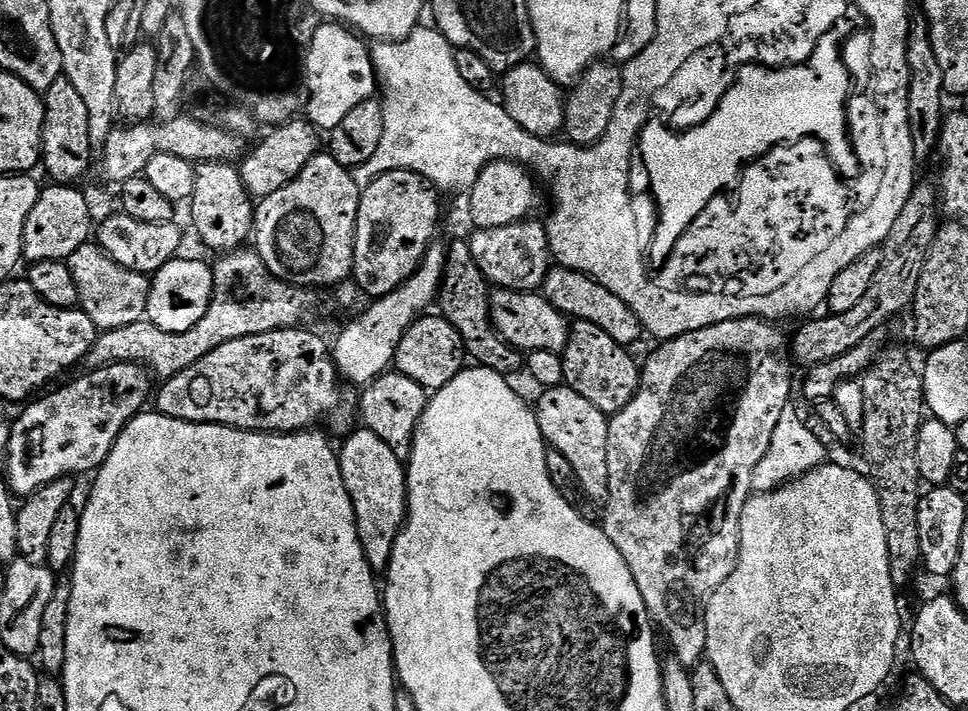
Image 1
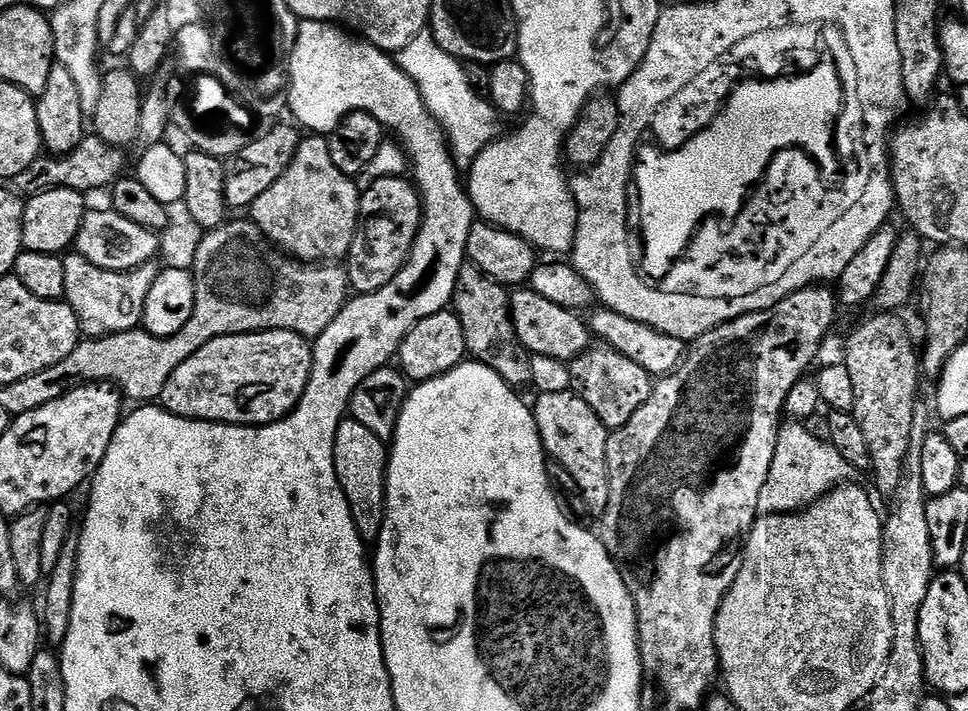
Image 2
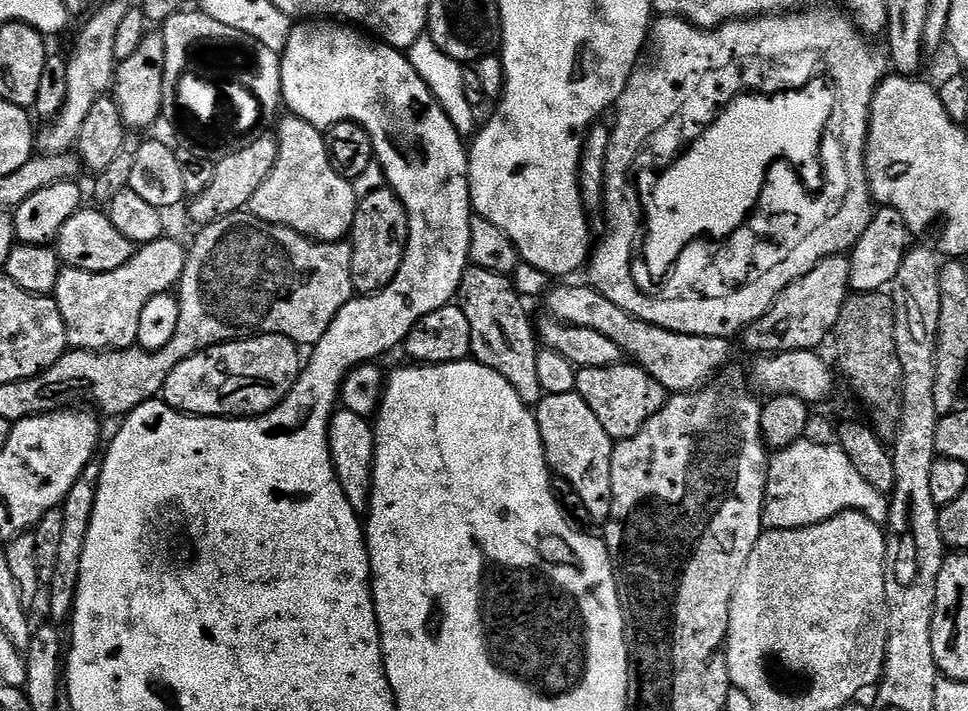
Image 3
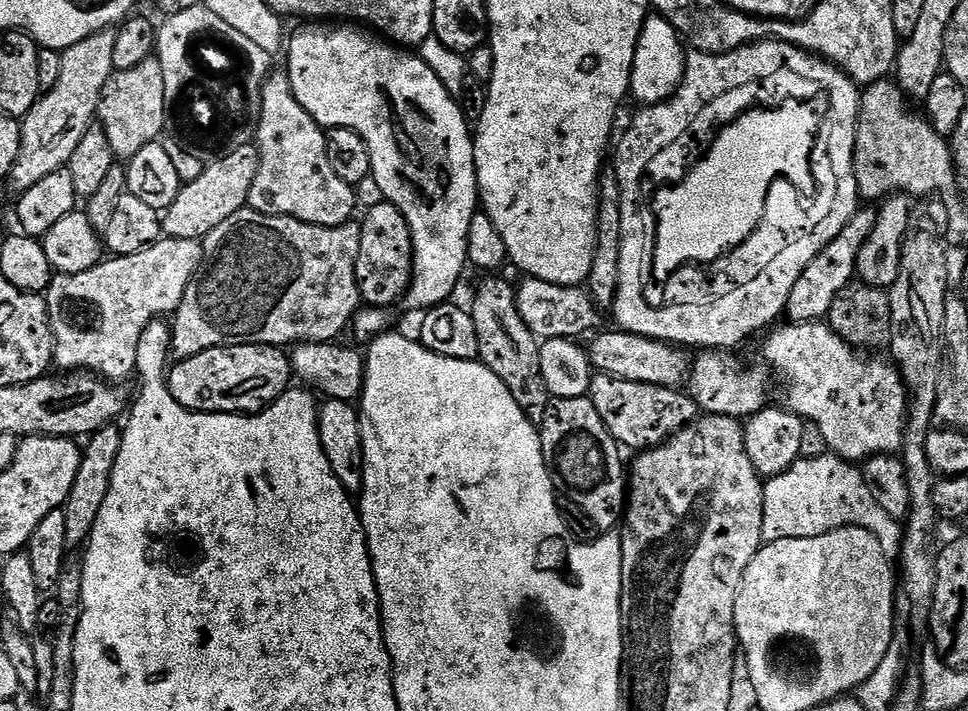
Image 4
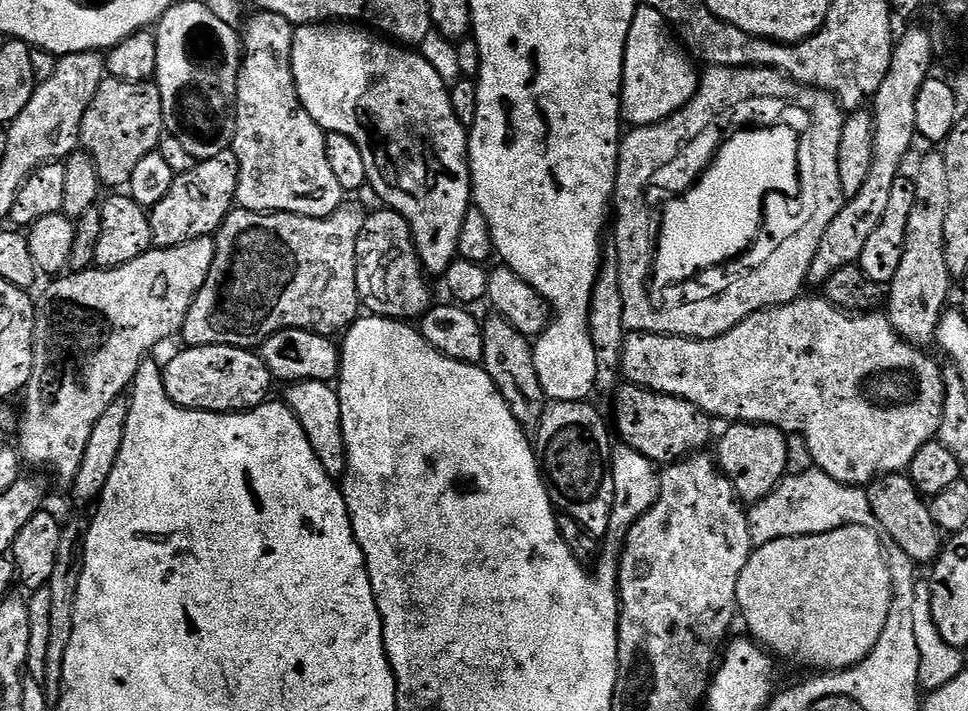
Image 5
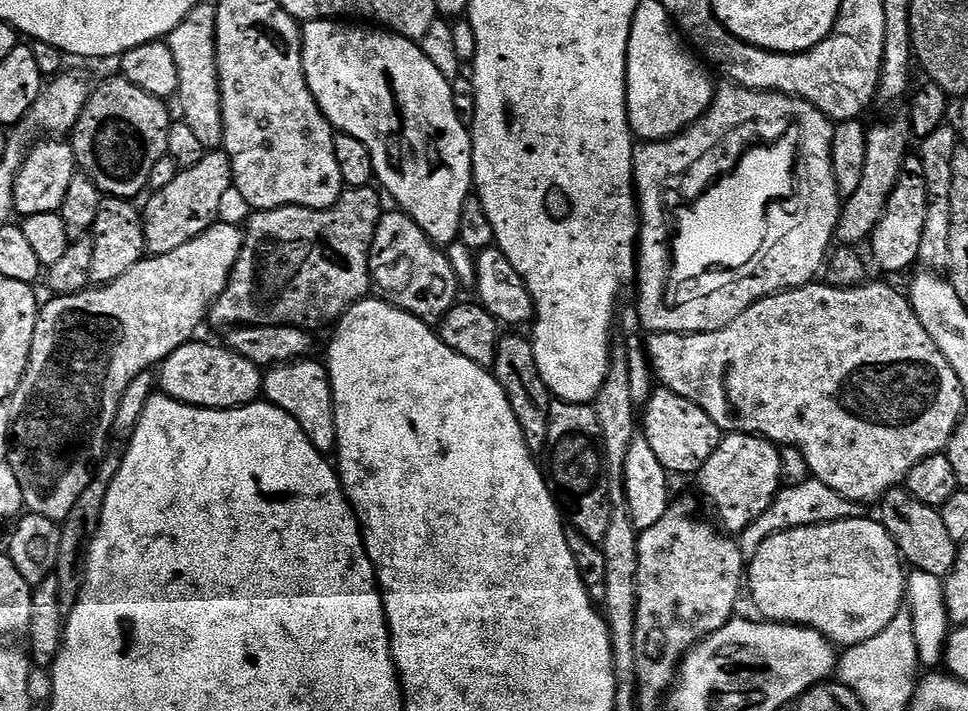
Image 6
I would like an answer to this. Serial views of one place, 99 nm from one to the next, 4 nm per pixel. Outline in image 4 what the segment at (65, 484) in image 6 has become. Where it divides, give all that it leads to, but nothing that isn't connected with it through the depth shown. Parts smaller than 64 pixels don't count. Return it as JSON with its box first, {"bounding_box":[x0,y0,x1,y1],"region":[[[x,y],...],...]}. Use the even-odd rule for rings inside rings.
{"bounding_box":[46,238,203,382],"region":[[[162,238],[138,254],[105,258],[90,270],[82,270],[82,274],[53,275],[46,299],[55,367],[60,370],[87,370],[109,382],[122,382],[120,380],[126,376],[131,377],[136,370],[138,338],[142,338],[142,330],[146,330],[152,320],[167,317],[167,312],[168,315],[175,313],[182,302],[182,294],[186,294],[186,286],[196,276],[203,260],[201,241]]]}

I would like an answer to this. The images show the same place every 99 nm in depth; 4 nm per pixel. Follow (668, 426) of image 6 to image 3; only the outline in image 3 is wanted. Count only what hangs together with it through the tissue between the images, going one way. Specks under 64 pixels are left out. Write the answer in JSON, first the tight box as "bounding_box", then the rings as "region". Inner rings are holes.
{"bounding_box":[575,362,669,442],"region":[[[631,362],[579,369],[575,392],[586,402],[586,406],[590,406],[590,410],[594,410],[598,422],[602,422],[606,434],[610,434],[614,442],[634,438],[644,423],[662,410],[669,398],[669,393],[653,376]]]}

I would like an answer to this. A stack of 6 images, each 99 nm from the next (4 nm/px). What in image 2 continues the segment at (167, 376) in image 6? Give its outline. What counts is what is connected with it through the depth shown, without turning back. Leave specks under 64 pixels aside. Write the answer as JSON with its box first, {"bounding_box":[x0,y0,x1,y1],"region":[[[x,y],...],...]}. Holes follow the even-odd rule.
{"bounding_box":[159,328,312,426],"region":[[[279,328],[278,330],[270,330],[269,332],[247,332],[246,334],[238,334],[237,336],[214,338],[210,342],[206,342],[206,346],[202,346],[202,350],[198,350],[198,354],[194,354],[194,358],[186,358],[186,362],[182,362],[182,366],[178,366],[178,370],[174,370],[174,374],[170,374],[170,382],[166,382],[166,386],[160,395],[159,403],[170,414],[181,416],[187,420],[210,420],[214,424],[243,424],[245,426],[273,424],[279,420],[285,420],[296,409],[298,402],[302,398],[302,394],[306,390],[306,386],[310,382],[311,369],[312,344],[305,337],[297,334],[297,332]]]}

